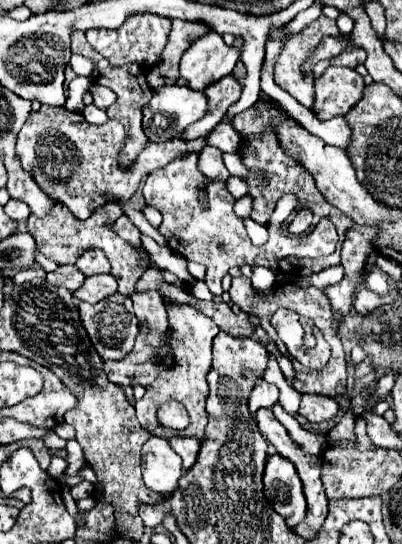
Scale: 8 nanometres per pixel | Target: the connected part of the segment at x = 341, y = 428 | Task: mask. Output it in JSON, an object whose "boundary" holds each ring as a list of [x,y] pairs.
{"boundary":[[[350,405],[344,413],[344,417],[340,419],[340,423],[336,423],[330,433],[328,433],[328,445],[333,445],[340,439],[350,439],[354,437],[354,423],[356,423],[356,415],[354,415],[354,407]]]}

